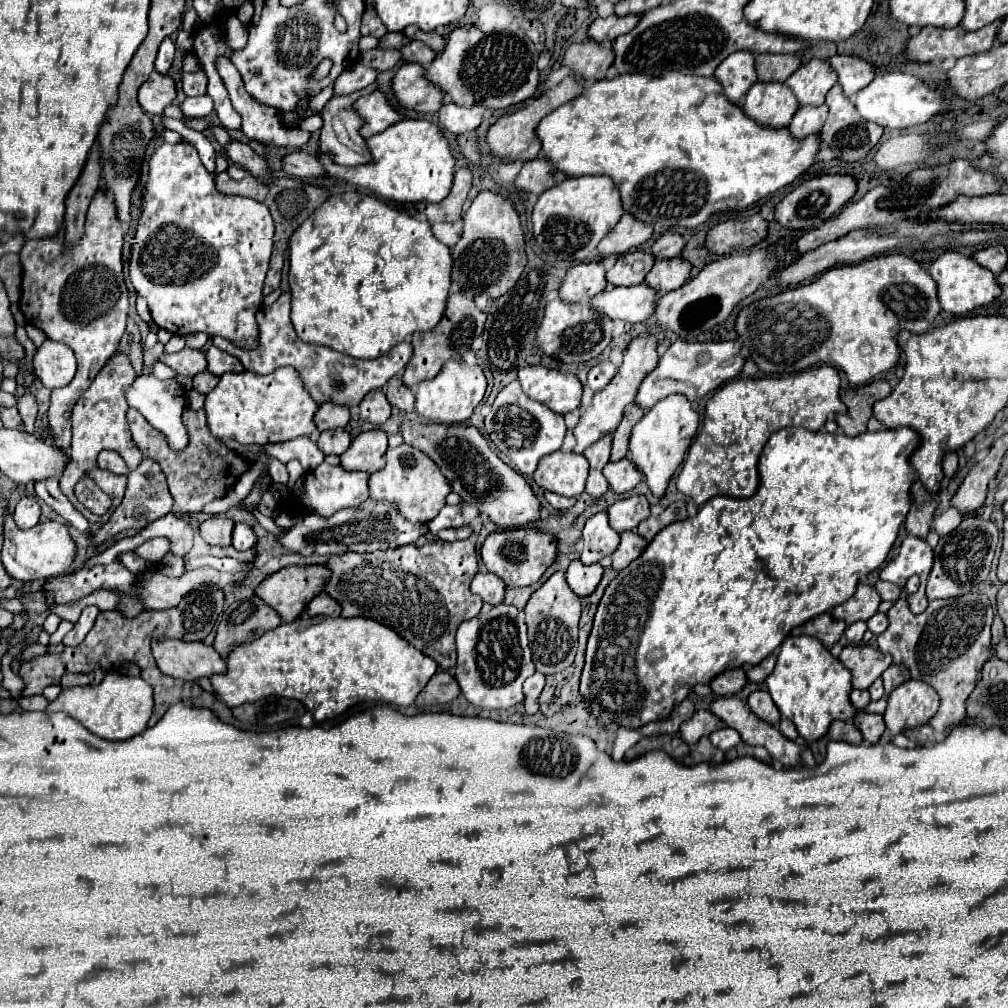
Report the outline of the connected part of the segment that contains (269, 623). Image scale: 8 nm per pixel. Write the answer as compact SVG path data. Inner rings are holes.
M259 596L237 600L223 610L213 648L221 654L221 658L225 658L235 646L249 644L279 624L279 614L263 600L259 600Z

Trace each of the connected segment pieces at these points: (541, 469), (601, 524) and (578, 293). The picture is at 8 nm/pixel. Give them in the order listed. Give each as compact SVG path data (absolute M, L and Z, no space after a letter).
M561 452L549 454L539 462L533 480L549 492L555 492L559 496L579 496L585 490L589 462L583 454L575 452Z
M599 512L591 516L583 528L583 564L595 564L601 558L613 554L619 546L619 534L609 526L607 512Z
M583 262L567 270L565 280L559 286L559 296L567 304L579 304L585 298L603 292L605 284L603 262Z

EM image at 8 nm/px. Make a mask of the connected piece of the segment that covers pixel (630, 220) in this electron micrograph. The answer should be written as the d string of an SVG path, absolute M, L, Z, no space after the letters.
M623 214L621 220L615 224L615 228L599 242L597 250L601 258L607 258L611 254L625 254L633 248L639 248L643 242L647 242L653 234L653 228L649 224L639 222L631 214Z

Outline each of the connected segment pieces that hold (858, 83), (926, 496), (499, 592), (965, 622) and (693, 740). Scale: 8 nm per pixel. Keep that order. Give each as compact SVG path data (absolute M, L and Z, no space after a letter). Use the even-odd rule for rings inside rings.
M833 56L829 64L835 70L847 98L855 96L863 86L867 86L875 78L871 64L853 56Z
M919 480L913 482L909 494L911 494L911 510L905 518L905 528L909 534L925 538L929 532L931 518L937 508L937 500L931 492L925 490L925 486Z
M481 572L475 574L469 588L473 594L479 594L483 602L489 604L499 604L505 594L505 584L495 574L481 574Z
M971 592L965 594L961 598L949 598L949 600L931 600L927 610L923 614L911 614L909 604L905 602L905 598L901 596L897 600L897 604L891 606L891 610L887 612L889 618L889 626L883 634L877 636L877 644L881 652L887 652L893 656L893 664L905 664L911 672L911 678L915 680L923 680L929 686L933 686L941 698L941 706L939 712L935 714L935 718L929 722L937 732L947 732L951 730L951 726L961 724L967 714L965 714L965 702L971 696L975 684L981 678L981 666L983 662L991 656L989 648L991 648L991 624L993 624L993 616L995 610L989 602L989 598L985 594L979 592Z
M699 710L695 712L695 716L687 722L681 724L681 736L687 744L697 744L699 738L709 736L715 730L725 728L725 722L719 720L715 714L707 712L707 710Z

